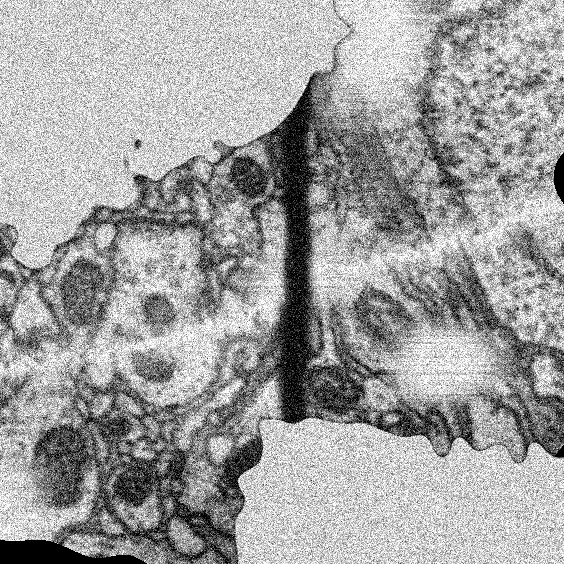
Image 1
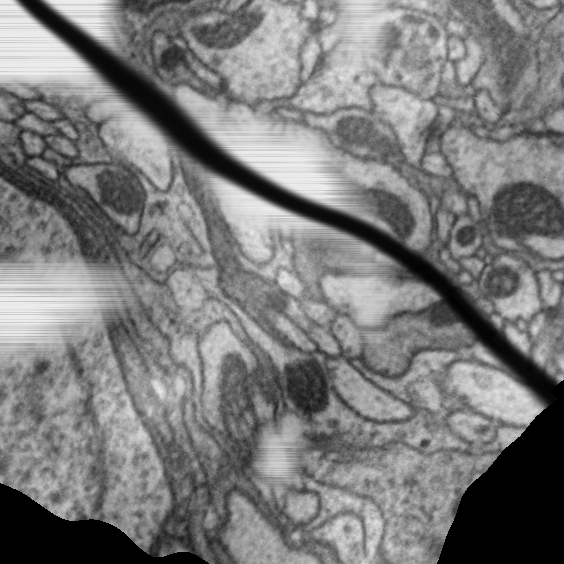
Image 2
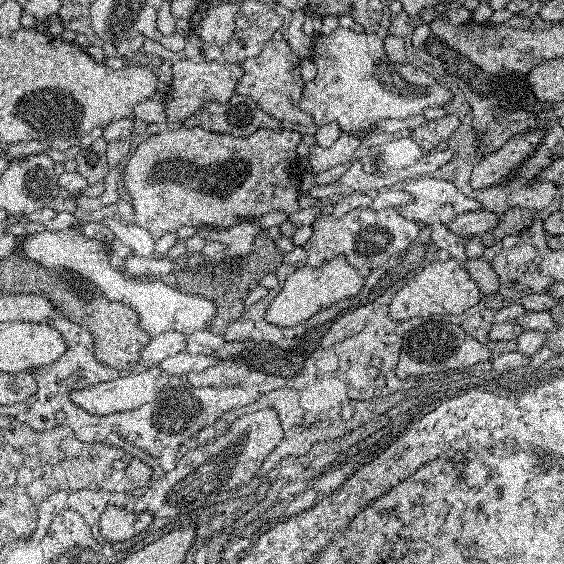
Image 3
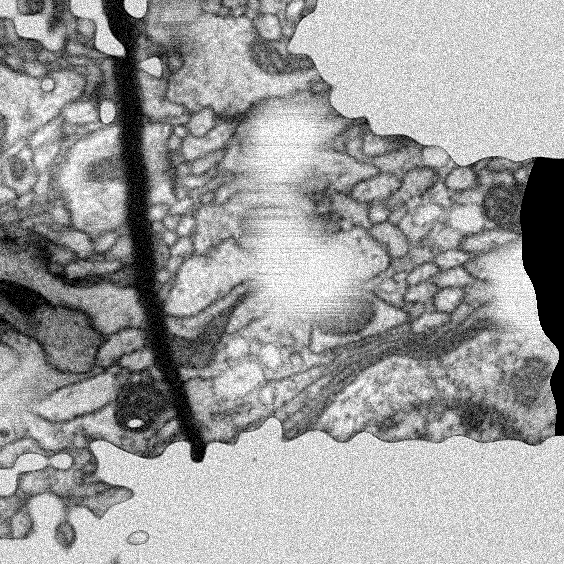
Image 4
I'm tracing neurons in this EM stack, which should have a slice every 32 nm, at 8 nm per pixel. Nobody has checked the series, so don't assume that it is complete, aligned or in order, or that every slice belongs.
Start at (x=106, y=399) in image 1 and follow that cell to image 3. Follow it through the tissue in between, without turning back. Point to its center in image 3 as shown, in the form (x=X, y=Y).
(x=123, y=128)

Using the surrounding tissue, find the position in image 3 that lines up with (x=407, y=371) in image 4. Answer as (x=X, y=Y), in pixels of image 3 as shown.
(x=484, y=408)

